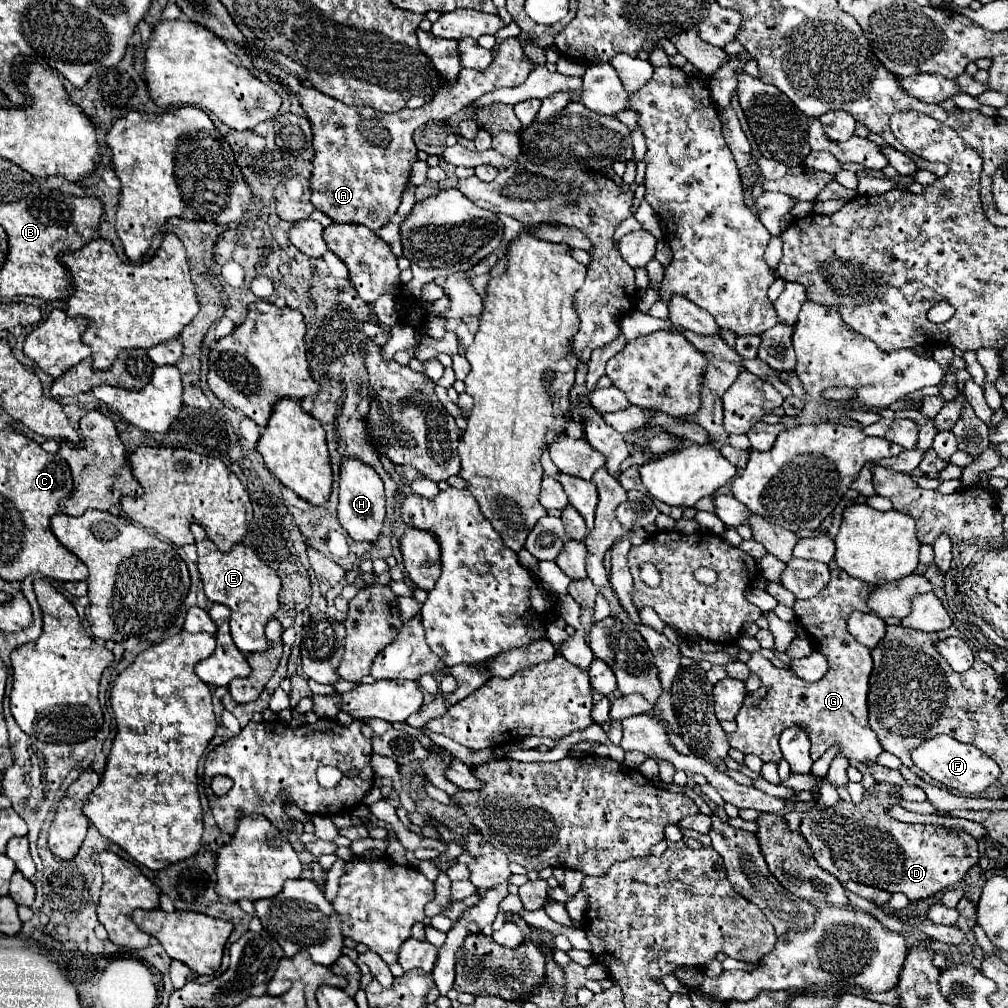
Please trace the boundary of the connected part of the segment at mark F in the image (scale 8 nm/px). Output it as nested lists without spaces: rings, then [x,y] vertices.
[[[937,736],[937,738],[931,738],[929,742],[923,742],[921,746],[917,746],[913,750],[911,758],[913,758],[913,762],[917,766],[925,766],[925,768],[921,768],[925,774],[935,778],[943,786],[955,788],[955,790],[959,790],[963,794],[979,794],[979,792],[983,792],[1001,774],[997,762],[993,762],[979,748],[973,748],[969,744],[963,744],[963,742],[957,742],[957,740],[949,738],[949,736]]]

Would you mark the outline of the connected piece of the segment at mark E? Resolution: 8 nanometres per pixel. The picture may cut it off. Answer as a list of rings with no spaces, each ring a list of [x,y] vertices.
[[[199,524],[191,526],[191,532],[195,536],[197,544],[197,566],[203,580],[205,596],[211,602],[219,602],[231,608],[231,636],[235,646],[243,652],[265,652],[269,648],[265,638],[265,626],[269,620],[273,620],[277,608],[279,608],[279,592],[281,592],[281,580],[277,572],[267,566],[251,548],[245,544],[237,544],[231,552],[221,552],[213,540],[205,534],[205,530]]]

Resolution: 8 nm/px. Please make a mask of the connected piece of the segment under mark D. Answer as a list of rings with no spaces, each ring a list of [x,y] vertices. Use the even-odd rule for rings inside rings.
[[[877,782],[875,784],[875,798],[863,798],[861,804],[853,802],[839,802],[831,810],[809,810],[803,814],[803,822],[799,832],[803,838],[811,844],[813,856],[817,864],[833,874],[839,882],[859,882],[867,886],[877,886],[881,890],[887,890],[889,894],[901,892],[909,898],[909,902],[925,900],[943,888],[955,886],[967,870],[977,864],[979,850],[977,850],[977,838],[969,834],[947,834],[941,826],[917,826],[917,824],[903,824],[887,816],[887,808],[893,806],[889,796],[899,796],[893,784]]]

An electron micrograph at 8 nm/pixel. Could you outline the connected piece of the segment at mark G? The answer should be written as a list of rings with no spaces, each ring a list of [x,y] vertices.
[[[843,570],[831,572],[829,586],[811,600],[795,602],[795,616],[799,624],[807,630],[815,648],[829,658],[829,672],[819,682],[803,682],[789,668],[779,670],[769,660],[753,652],[747,660],[753,674],[761,678],[761,688],[747,694],[743,708],[739,710],[735,722],[737,732],[727,734],[731,748],[741,750],[743,754],[755,754],[763,762],[779,762],[783,754],[779,750],[779,736],[785,728],[799,726],[807,732],[811,740],[811,758],[817,760],[831,746],[839,746],[839,756],[847,760],[857,760],[859,764],[877,764],[877,756],[883,752],[883,746],[877,740],[877,734],[869,726],[867,710],[867,692],[869,692],[869,674],[871,674],[871,650],[857,644],[847,632],[847,618],[851,612],[861,610],[869,612],[865,598],[873,590],[873,584],[851,578]]]

